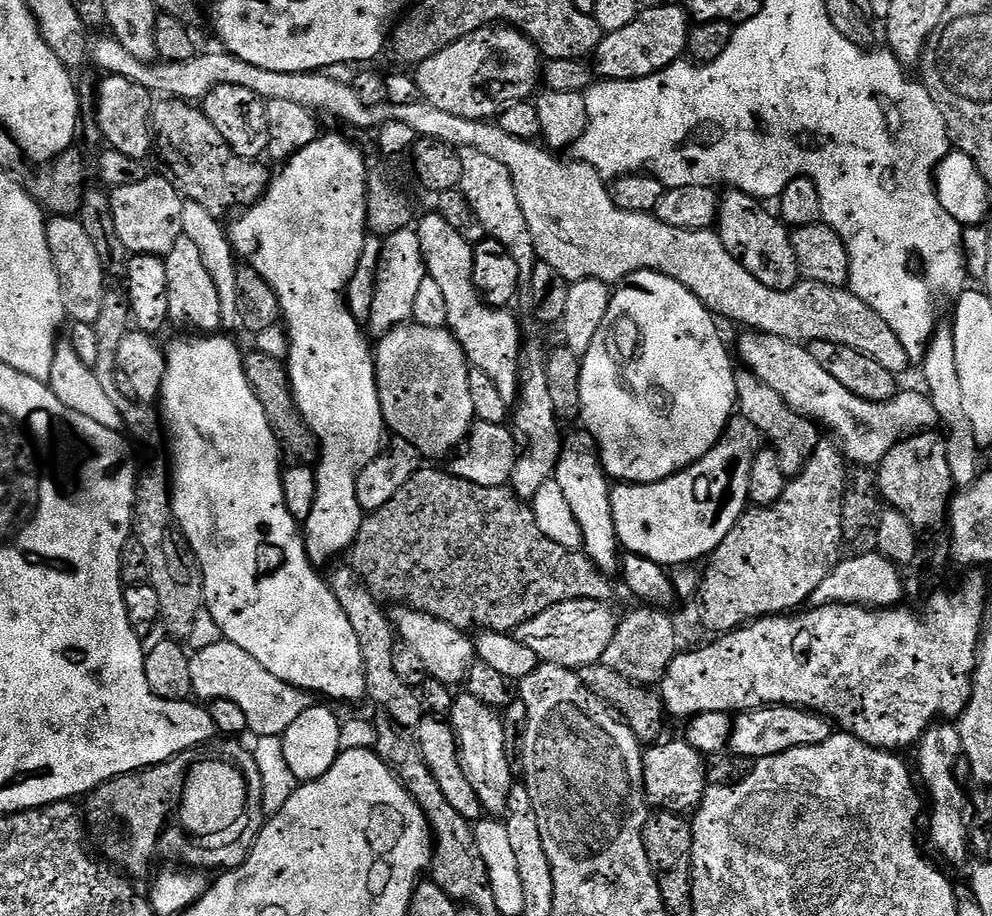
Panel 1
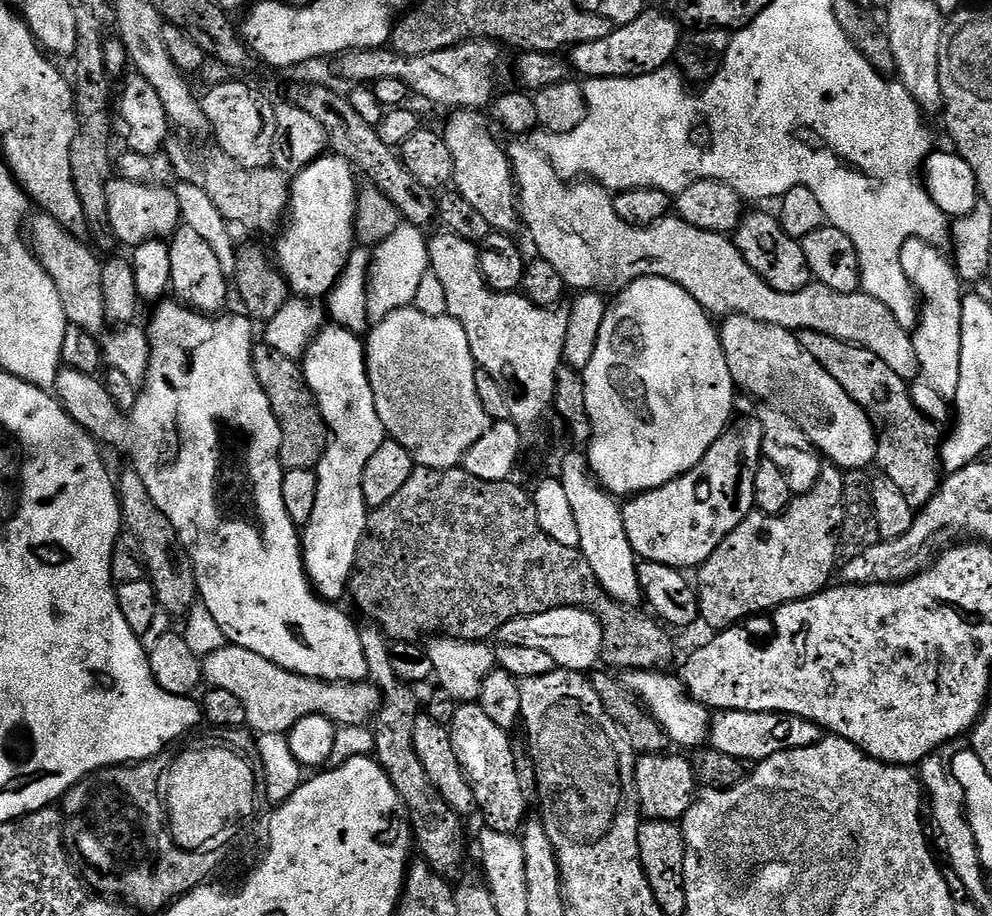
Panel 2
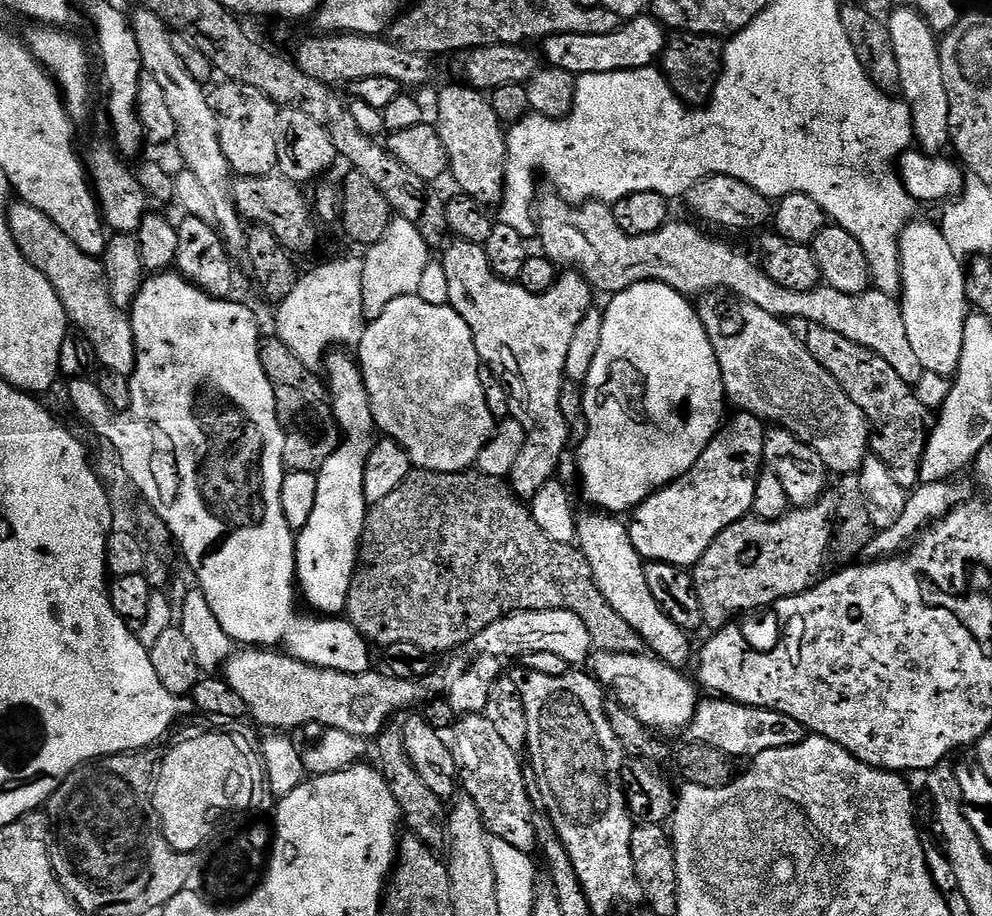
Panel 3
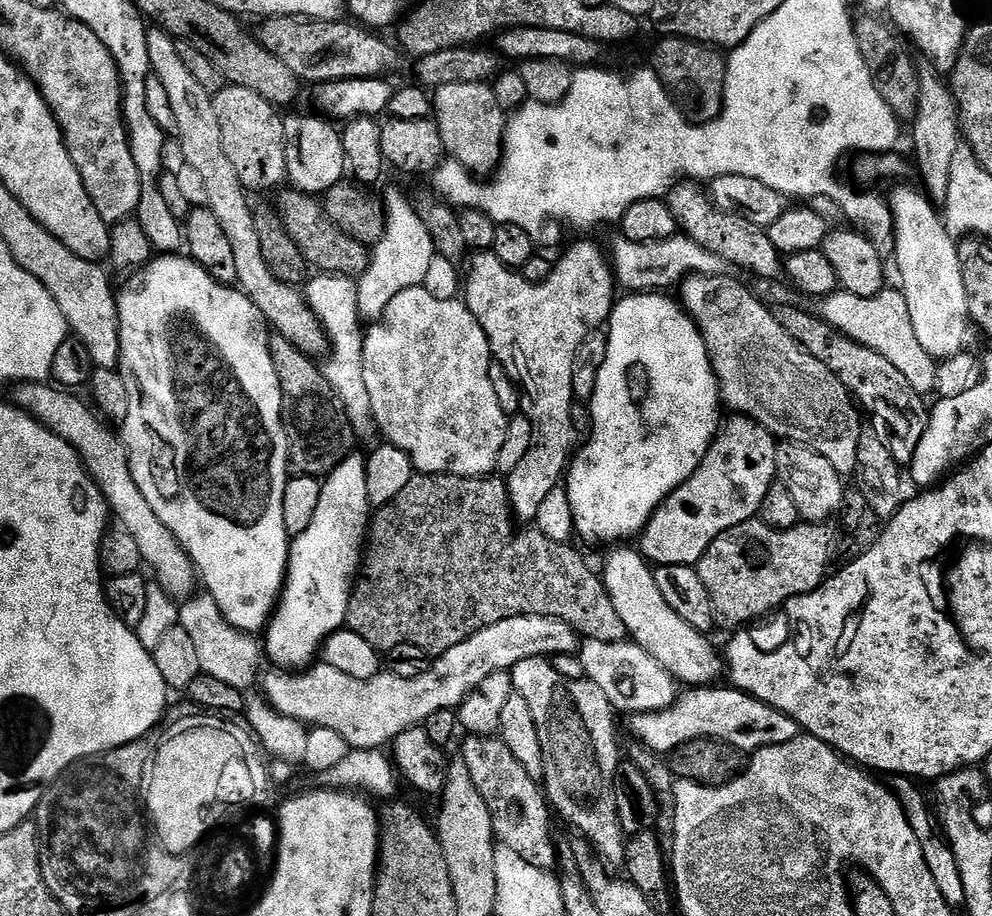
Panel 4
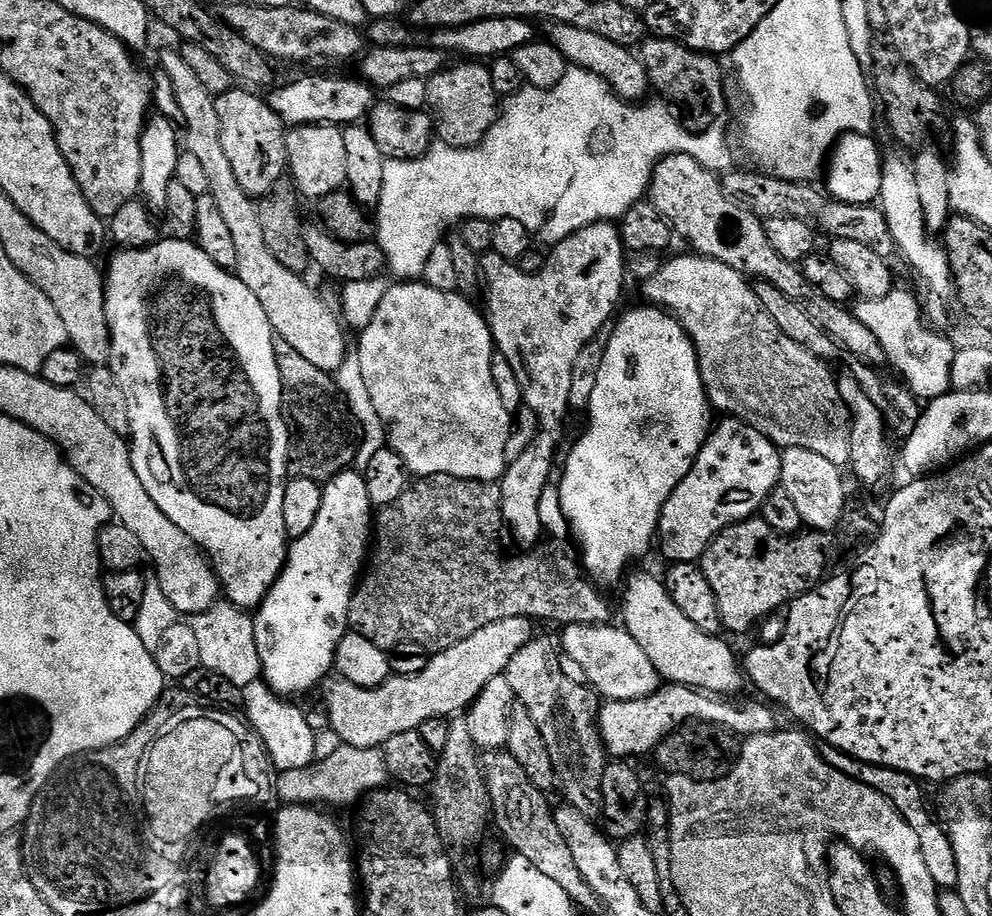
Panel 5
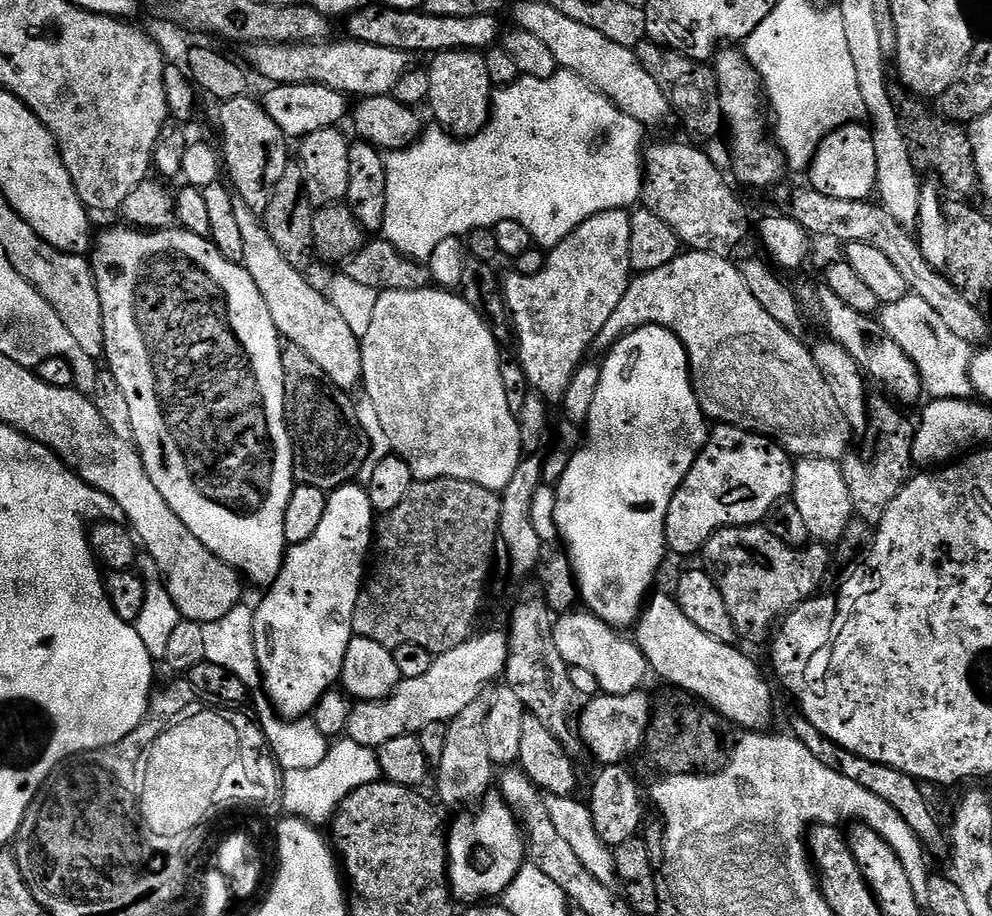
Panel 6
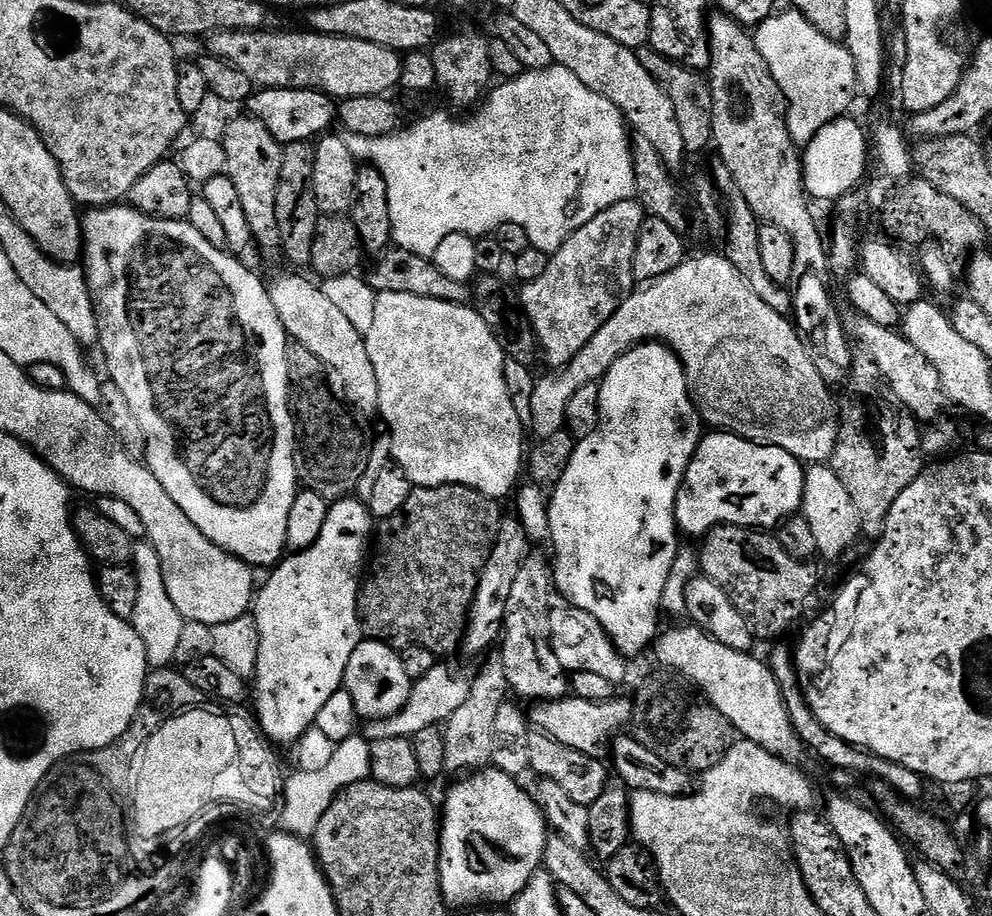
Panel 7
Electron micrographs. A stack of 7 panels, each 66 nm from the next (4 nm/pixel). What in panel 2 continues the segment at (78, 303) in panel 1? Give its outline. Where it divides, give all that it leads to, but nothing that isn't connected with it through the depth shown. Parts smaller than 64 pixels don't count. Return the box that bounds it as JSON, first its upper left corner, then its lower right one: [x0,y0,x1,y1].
[30,211,106,337]

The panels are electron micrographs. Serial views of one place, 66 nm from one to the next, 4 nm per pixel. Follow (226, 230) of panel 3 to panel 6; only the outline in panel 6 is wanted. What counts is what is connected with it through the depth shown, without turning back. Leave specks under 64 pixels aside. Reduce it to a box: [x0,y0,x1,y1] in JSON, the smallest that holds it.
[237,203,364,390]

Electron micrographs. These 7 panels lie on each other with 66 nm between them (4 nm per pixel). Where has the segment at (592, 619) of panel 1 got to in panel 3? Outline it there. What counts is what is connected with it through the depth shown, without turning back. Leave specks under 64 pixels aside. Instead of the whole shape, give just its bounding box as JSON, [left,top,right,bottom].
[470,610,594,666]

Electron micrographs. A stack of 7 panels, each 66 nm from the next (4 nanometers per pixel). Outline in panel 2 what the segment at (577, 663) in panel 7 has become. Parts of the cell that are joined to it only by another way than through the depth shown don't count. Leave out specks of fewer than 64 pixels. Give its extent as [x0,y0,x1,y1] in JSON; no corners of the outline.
[622,670,713,750]

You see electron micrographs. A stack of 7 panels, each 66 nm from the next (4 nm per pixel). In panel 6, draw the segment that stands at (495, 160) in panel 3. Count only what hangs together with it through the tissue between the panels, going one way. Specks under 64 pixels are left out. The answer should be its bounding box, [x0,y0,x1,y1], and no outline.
[426,52,494,138]

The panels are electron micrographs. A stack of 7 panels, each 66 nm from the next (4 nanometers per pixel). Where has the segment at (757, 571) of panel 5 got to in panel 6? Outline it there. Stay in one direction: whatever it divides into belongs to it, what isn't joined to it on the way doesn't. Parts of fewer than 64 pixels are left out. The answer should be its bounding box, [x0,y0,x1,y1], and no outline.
[702,526,830,644]

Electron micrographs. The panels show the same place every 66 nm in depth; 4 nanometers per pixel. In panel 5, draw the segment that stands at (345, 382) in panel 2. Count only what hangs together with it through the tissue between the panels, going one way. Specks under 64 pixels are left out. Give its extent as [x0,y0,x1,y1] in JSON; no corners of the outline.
[254,470,374,698]

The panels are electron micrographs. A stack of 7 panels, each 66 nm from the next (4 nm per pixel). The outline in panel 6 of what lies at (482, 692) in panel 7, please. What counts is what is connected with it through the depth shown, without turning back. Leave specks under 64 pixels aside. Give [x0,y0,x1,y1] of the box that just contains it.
[434,698,494,808]

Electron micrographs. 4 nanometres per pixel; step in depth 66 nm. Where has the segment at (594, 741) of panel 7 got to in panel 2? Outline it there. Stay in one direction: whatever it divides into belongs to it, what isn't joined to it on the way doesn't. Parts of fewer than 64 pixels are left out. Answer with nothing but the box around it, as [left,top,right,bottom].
[711,710,822,762]

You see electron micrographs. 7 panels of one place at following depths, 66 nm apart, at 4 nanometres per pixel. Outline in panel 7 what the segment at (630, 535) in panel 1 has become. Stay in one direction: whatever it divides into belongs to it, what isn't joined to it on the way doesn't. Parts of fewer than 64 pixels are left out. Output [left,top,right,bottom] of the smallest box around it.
[676,430,805,538]

